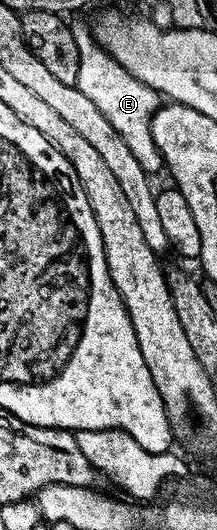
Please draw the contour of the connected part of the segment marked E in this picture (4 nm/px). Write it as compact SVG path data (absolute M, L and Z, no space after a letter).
M74 22L72 29L75 45L79 45L79 77L76 87L83 93L83 97L94 103L99 113L103 113L103 117L107 117L107 121L111 121L111 125L115 125L119 137L127 141L131 153L135 153L145 172L154 173L153 171L162 170L161 155L157 152L149 128L153 114L159 106L157 92L143 85L143 81L131 77L131 73L127 73L127 69L123 69L119 61L112 59L102 49L88 26L84 27L83 24Z

